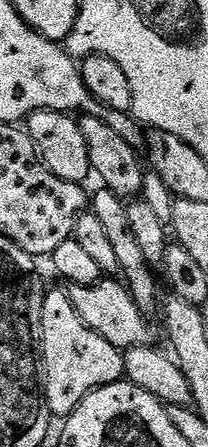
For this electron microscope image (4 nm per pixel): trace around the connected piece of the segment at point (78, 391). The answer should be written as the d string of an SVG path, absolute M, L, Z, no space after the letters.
M49 290L42 305L42 386L48 409L53 416L67 417L91 391L121 382L124 356L106 337L94 333L78 317L67 290Z

